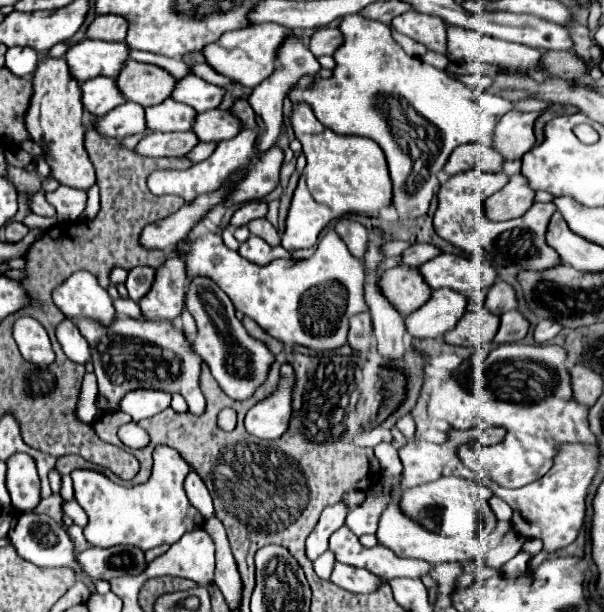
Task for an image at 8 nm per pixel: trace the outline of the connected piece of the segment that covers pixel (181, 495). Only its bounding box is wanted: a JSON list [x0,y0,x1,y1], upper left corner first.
[70,446,205,550]

